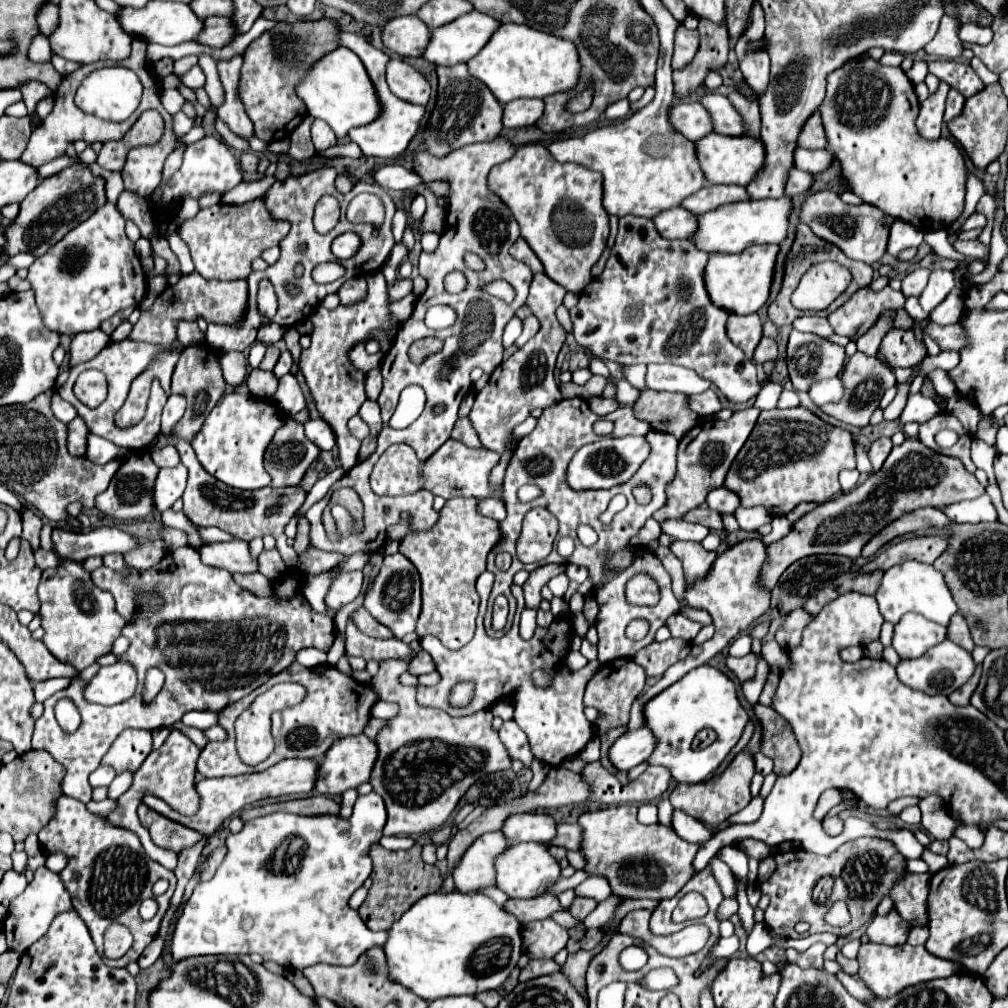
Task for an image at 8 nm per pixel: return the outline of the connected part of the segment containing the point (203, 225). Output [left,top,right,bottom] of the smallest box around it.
[180,197,290,281]

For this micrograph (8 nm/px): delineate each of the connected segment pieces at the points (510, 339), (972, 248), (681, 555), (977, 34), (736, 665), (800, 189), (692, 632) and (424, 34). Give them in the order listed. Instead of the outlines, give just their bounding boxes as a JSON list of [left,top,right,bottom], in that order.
[[502,317,522,349],[954,239,990,261],[670,541,718,587],[960,23,992,45],[726,653,758,681],[786,171,814,197],[666,613,702,641],[382,15,430,57]]

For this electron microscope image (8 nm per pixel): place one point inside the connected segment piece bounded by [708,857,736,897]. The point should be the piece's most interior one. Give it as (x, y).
(721, 871)

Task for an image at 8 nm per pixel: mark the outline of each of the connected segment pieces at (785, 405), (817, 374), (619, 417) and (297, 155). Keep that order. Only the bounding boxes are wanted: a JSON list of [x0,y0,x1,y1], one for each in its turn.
[[778,391,800,409],[788,331,846,393],[604,407,652,437],[288,115,315,161]]

